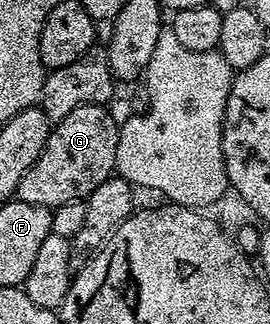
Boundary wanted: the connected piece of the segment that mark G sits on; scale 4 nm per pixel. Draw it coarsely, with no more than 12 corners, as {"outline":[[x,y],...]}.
{"outline":[[57,120],[17,198],[56,208],[115,174],[119,120]]}

